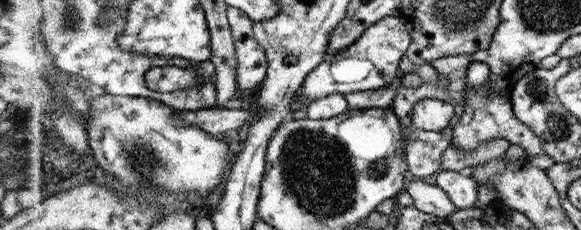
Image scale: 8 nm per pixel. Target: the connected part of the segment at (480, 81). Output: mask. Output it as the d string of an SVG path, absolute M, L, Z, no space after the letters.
M472 62L468 65L468 83L463 91L464 113L461 120L454 126L451 142L459 150L471 152L477 144L491 139L507 139L511 144L517 144L523 147L528 156L539 155L542 153L542 139L535 131L523 124L517 116L514 115L513 105L510 103L510 94L505 95L487 95L484 84L491 76L490 65L482 62Z

